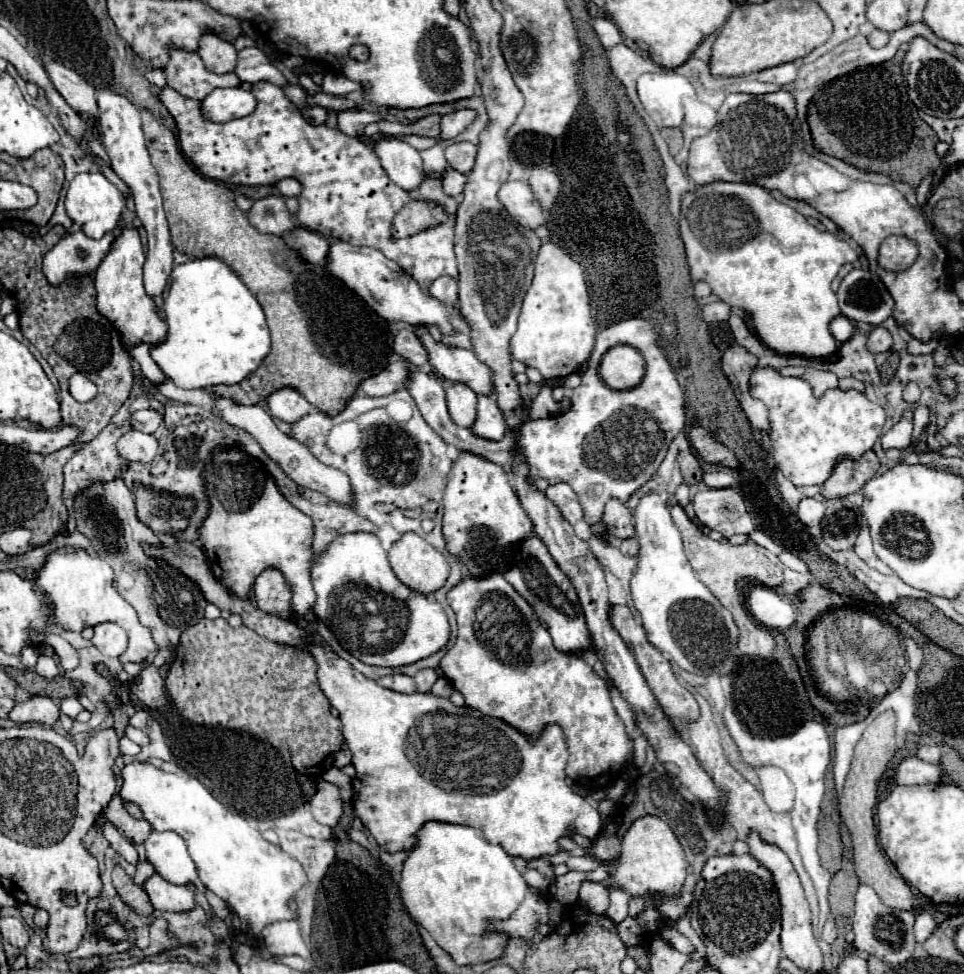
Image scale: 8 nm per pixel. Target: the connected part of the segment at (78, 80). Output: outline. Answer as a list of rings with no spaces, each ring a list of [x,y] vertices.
[[[46,60],[44,70],[48,72],[54,88],[62,94],[62,98],[80,114],[84,114],[86,120],[96,120],[98,106],[96,106],[96,94],[94,88],[74,70],[66,68],[60,62]]]

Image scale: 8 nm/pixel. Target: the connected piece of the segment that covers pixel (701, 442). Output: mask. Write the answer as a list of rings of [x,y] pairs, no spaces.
[[[692,424],[688,440],[694,446],[694,450],[708,464],[720,464],[720,466],[726,466],[726,468],[738,468],[740,466],[740,460],[734,456],[734,452],[728,450],[724,444],[716,442],[700,424]]]

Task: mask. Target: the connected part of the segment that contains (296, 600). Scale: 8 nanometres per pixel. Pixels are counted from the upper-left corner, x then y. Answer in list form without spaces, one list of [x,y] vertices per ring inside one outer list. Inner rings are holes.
[[[230,448],[214,454],[214,462],[206,466],[206,482],[208,482],[208,498],[212,502],[212,508],[208,512],[208,518],[204,520],[200,528],[200,542],[206,550],[206,560],[222,586],[232,590],[236,596],[246,598],[250,594],[250,586],[257,576],[267,568],[278,568],[284,572],[288,582],[292,584],[294,596],[292,596],[292,608],[296,610],[298,618],[294,622],[302,628],[306,628],[308,622],[314,620],[312,606],[316,602],[316,592],[312,588],[310,580],[310,566],[312,566],[312,522],[306,514],[302,514],[298,508],[294,508],[276,488],[272,476],[264,470],[262,462],[254,460],[240,448]]]

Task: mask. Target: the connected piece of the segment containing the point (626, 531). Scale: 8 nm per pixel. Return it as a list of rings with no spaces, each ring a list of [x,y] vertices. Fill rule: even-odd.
[[[612,498],[606,508],[604,508],[604,516],[602,516],[602,524],[606,528],[606,532],[614,538],[626,540],[634,536],[634,524],[632,524],[632,512],[628,510],[626,504],[622,504],[620,500]]]

